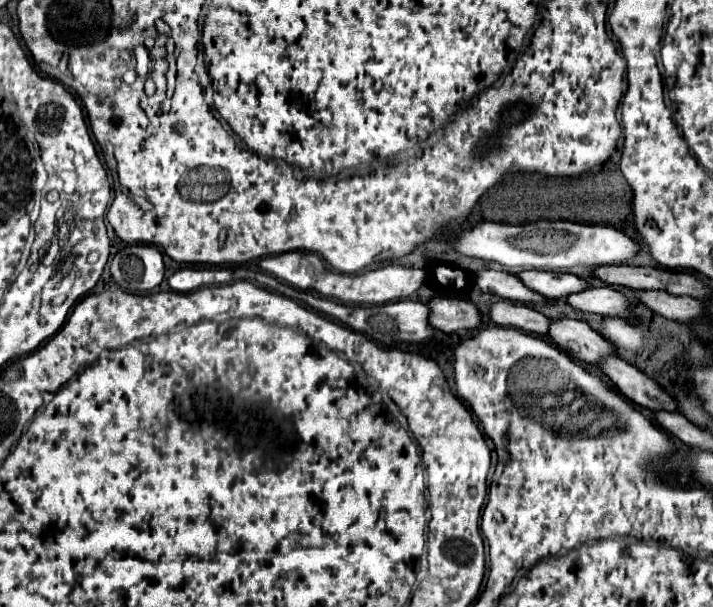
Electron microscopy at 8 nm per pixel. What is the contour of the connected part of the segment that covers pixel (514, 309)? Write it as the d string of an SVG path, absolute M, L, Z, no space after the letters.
M504 299L492 303L488 317L490 317L492 323L496 323L500 327L516 327L516 329L522 329L522 331L538 333L538 335L546 335L548 323L550 323L548 317L530 309L528 305L504 301Z

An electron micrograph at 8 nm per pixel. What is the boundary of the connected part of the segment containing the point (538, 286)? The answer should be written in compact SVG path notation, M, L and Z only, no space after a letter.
M540 269L522 271L518 273L518 279L526 287L532 287L532 291L544 295L546 299L560 299L588 287L588 283L584 279L578 279L576 275L552 273L552 271L540 271Z

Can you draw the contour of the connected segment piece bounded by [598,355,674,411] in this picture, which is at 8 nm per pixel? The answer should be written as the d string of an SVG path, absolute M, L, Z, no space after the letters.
M606 355L600 359L598 369L616 385L616 389L636 405L642 405L650 411L674 411L672 397L662 391L654 379L638 371L636 367L622 361L618 355Z

